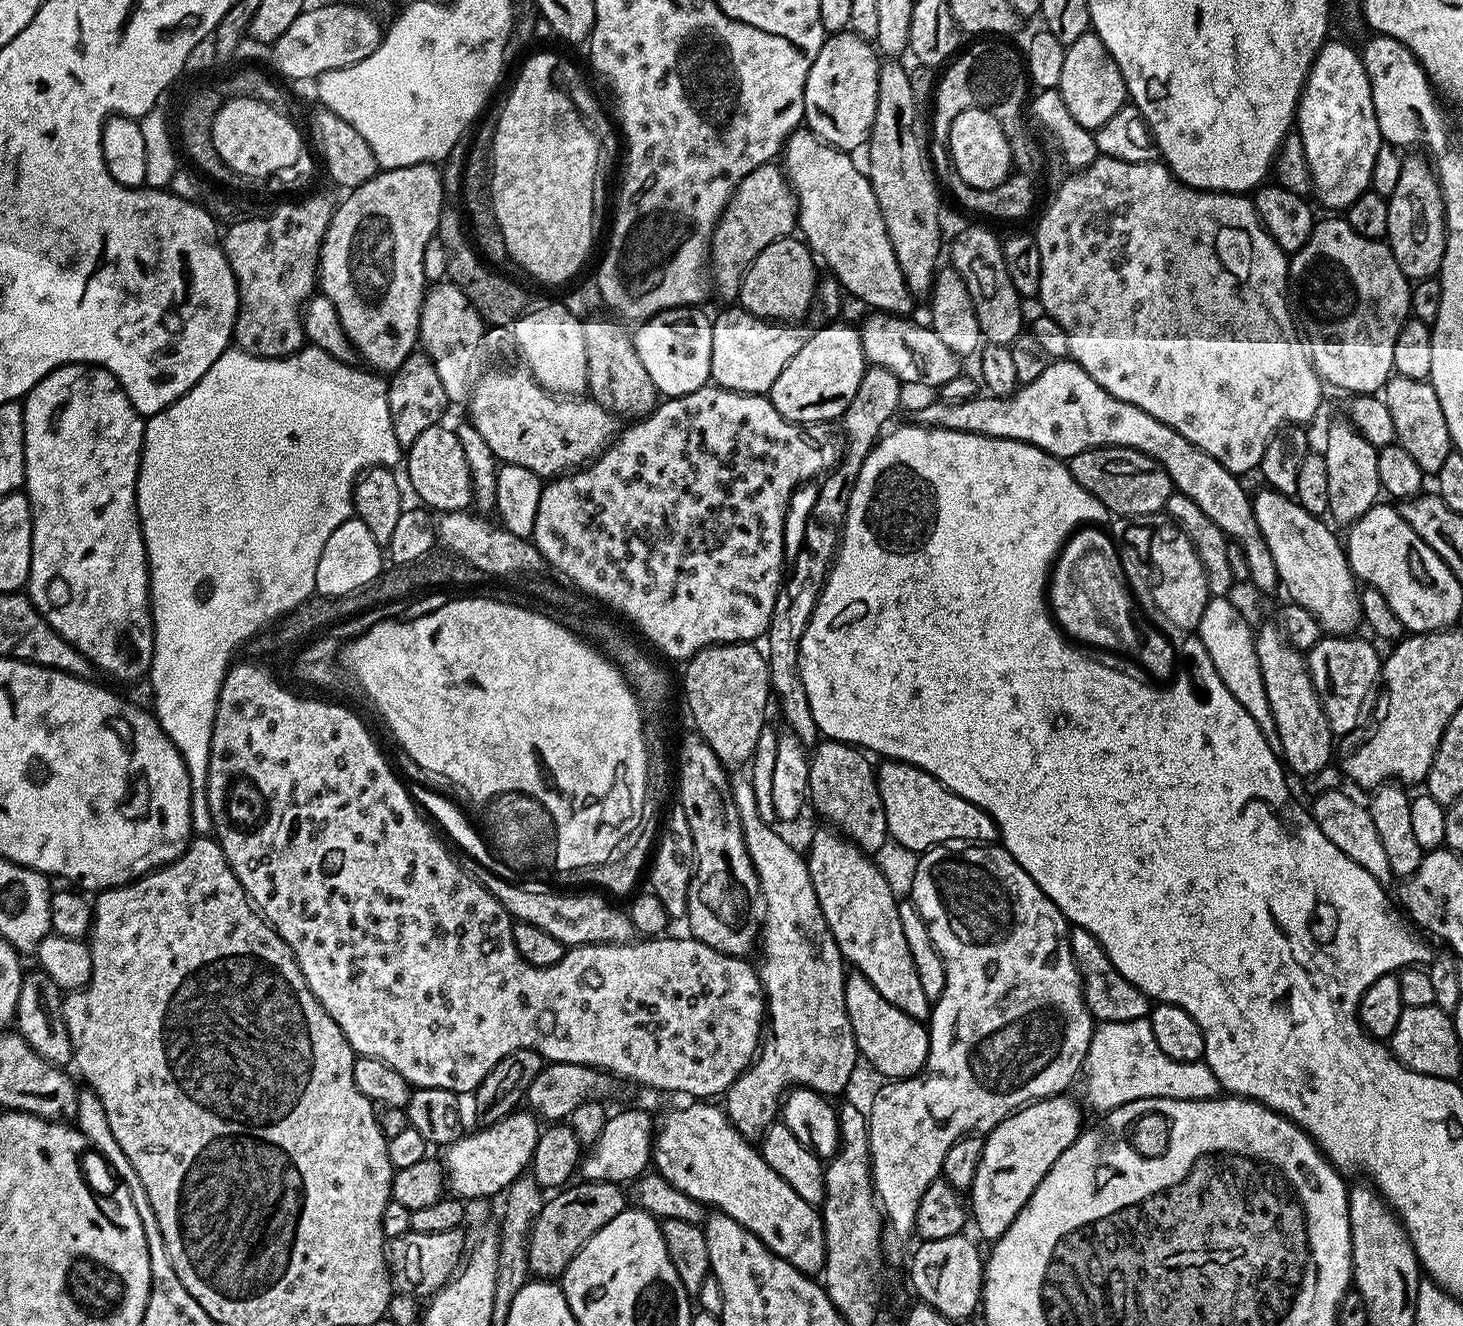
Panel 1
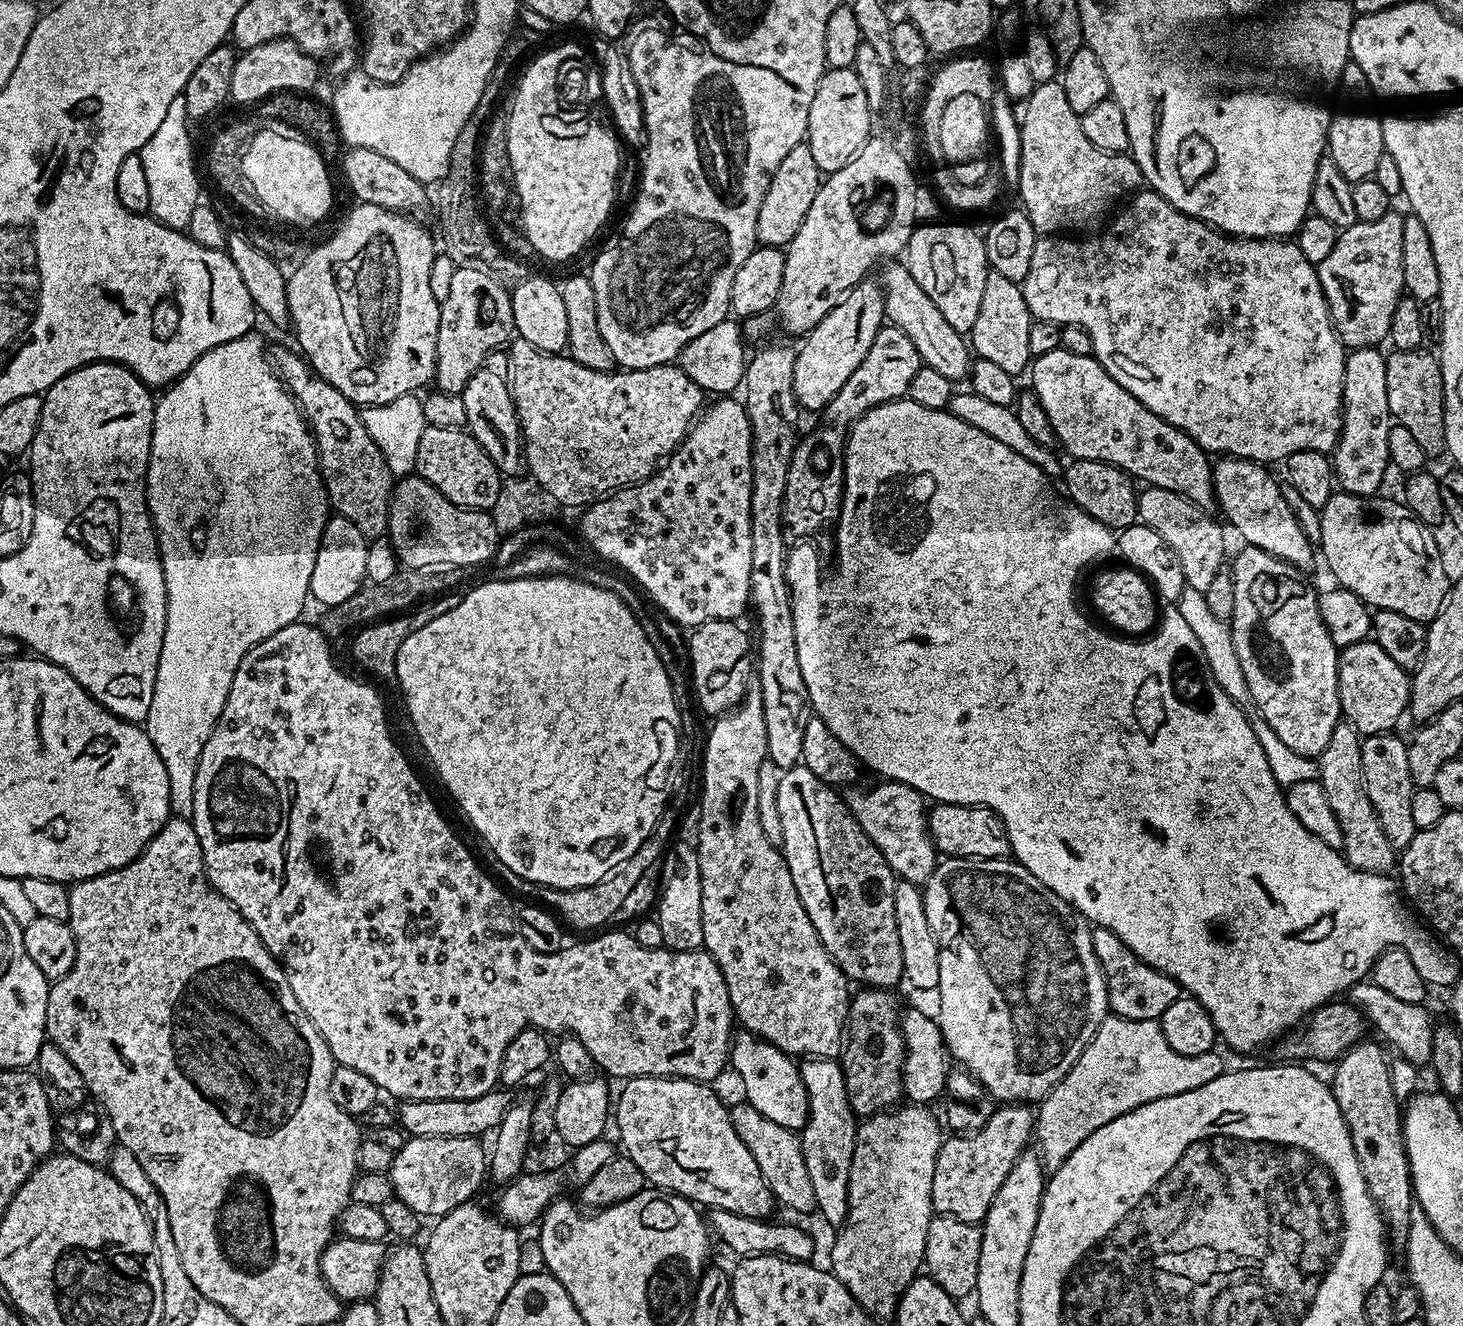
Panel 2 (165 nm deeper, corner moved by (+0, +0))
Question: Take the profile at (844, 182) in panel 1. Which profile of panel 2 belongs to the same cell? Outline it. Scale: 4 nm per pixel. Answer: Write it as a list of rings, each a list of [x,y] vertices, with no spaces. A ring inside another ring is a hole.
[[[888,262],[884,266],[884,273],[878,276],[878,283],[884,291],[884,315],[887,323],[910,334],[923,367],[938,370],[938,374],[953,382],[959,382],[963,376],[965,379],[974,359],[965,333],[954,330],[954,326],[950,326],[946,318],[942,318],[942,310],[938,310],[938,306],[930,302],[930,294],[926,294],[926,290],[922,290],[922,286],[914,282],[914,274],[910,274],[907,263]]]

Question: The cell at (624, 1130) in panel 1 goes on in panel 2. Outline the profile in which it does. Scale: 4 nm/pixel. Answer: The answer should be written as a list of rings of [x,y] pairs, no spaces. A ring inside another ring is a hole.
[[[601,1138],[575,1149],[571,1155],[572,1168],[564,1168],[561,1172],[530,1173],[531,1171],[529,1171],[527,1174],[517,1176],[509,1184],[503,1185],[499,1189],[500,1197],[496,1200],[497,1209],[495,1208],[500,1219],[505,1224],[513,1225],[520,1230],[524,1230],[527,1224],[535,1225],[547,1212],[548,1207],[565,1195],[564,1187],[574,1187],[573,1189],[575,1189],[577,1186],[590,1182],[590,1178],[594,1178],[594,1174],[598,1174],[601,1166],[606,1166],[606,1162],[610,1162],[610,1158],[614,1155],[614,1148],[608,1138]]]

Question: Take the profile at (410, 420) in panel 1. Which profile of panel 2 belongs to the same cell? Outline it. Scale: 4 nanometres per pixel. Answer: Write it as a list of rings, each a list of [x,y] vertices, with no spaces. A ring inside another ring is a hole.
[[[468,266],[472,268],[453,267],[450,278],[450,291],[445,301],[440,302],[440,317],[438,318],[438,346],[436,347],[436,374],[434,384],[437,389],[446,394],[459,396],[464,391],[466,382],[485,363],[484,360],[495,348],[503,349],[514,336],[514,314],[512,313],[512,297],[509,289],[501,284],[487,268],[483,266]]]

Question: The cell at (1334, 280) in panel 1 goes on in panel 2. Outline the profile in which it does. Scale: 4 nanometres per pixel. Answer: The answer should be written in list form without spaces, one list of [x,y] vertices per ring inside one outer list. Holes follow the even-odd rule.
[[[1390,210],[1378,222],[1357,222],[1337,235],[1334,248],[1316,269],[1328,303],[1332,327],[1345,349],[1371,348],[1388,340],[1394,306],[1402,299],[1402,226],[1404,216]]]

